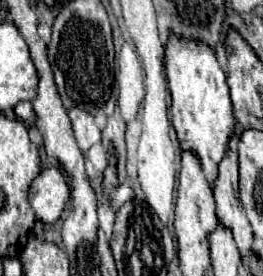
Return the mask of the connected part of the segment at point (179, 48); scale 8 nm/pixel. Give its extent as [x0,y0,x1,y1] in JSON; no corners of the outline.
[165,32,235,186]

